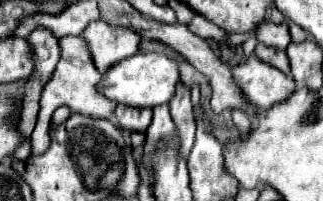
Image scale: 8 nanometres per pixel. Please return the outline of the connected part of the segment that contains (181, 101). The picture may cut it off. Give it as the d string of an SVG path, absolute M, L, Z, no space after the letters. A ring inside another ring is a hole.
M183 82L177 84L177 90L169 100L169 108L171 108L171 118L181 136L181 156L187 158L191 152L191 144L195 142L195 118L193 118L191 94Z

